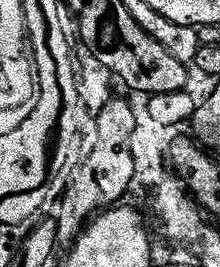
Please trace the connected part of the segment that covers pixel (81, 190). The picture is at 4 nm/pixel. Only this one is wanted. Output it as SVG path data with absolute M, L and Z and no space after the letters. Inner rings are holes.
M111 99L97 113L96 121L99 140L91 152L91 160L79 172L78 177L75 177L75 184L67 194L66 201L57 206L59 217L54 218L54 223L59 245L63 247L71 247L96 214L118 206L124 200L122 197L132 192L134 159L131 154L131 136L134 135L136 126L129 100Z

